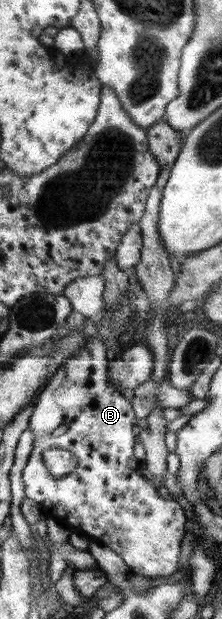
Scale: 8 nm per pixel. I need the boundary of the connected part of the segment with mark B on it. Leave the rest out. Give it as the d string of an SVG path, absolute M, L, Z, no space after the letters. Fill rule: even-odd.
M93 334L76 353L61 363L38 394L28 422L35 439L22 475L26 498L41 504L47 518L62 519L70 528L109 546L123 558L130 572L151 580L154 577L164 579L177 569L188 519L177 501L160 497L157 486L141 473L140 464L134 456L137 434L133 427L137 420L132 401L112 385L108 375L109 365L105 343ZM55 430L61 430L59 435L52 434ZM53 447L65 448L77 455L78 463L73 472L62 477L54 477L49 472L41 455Z

